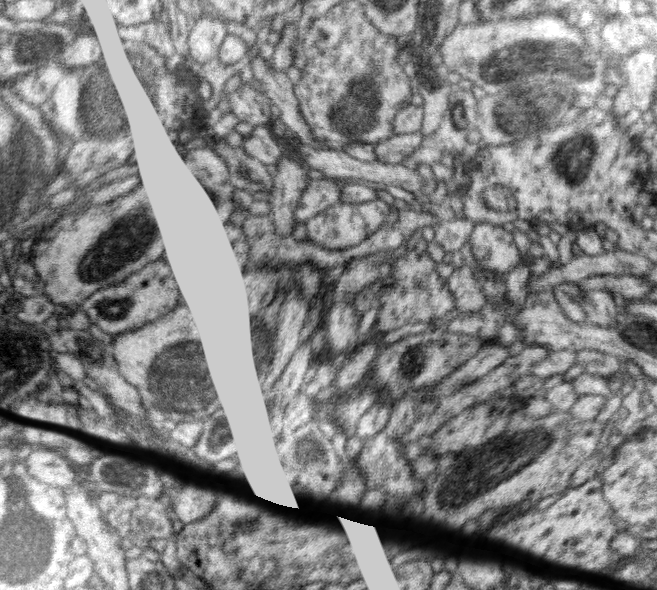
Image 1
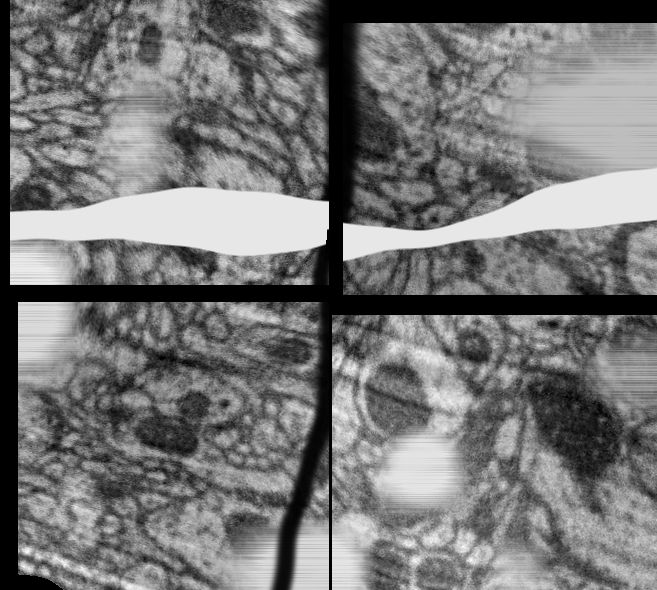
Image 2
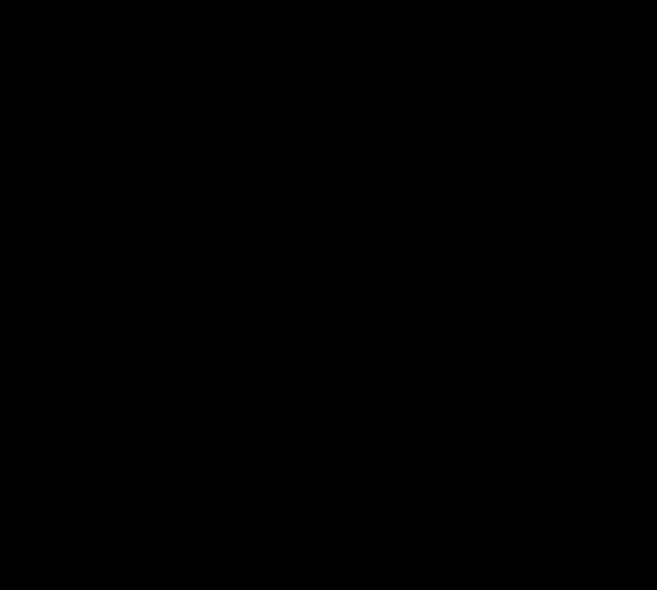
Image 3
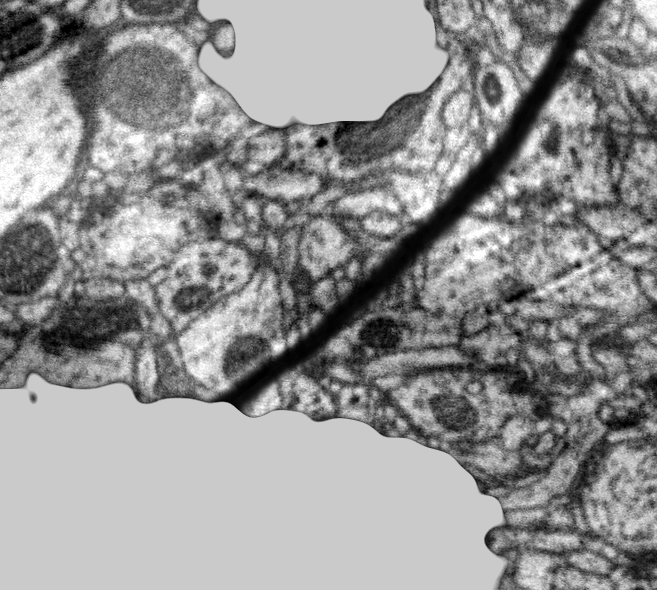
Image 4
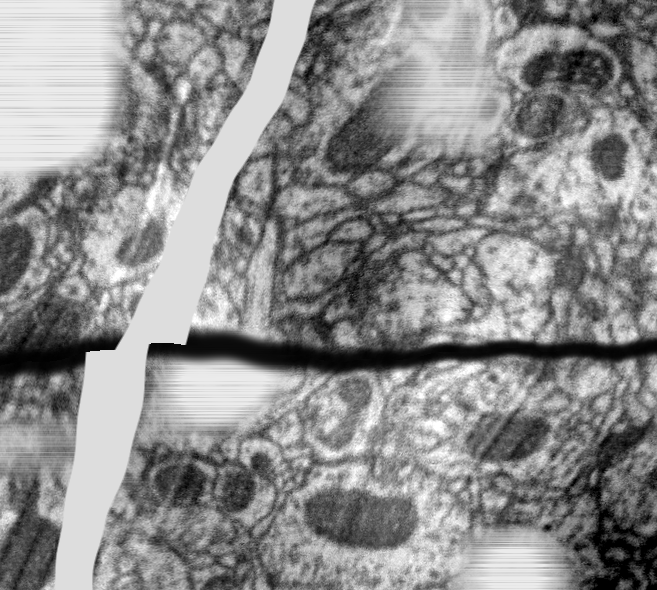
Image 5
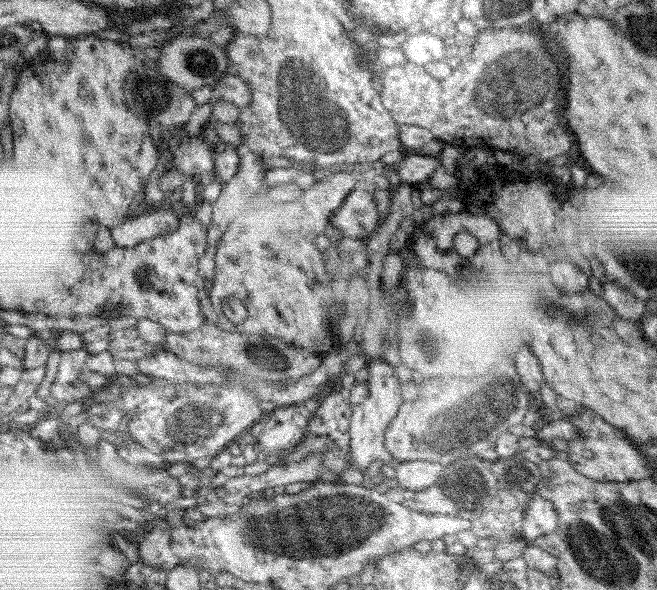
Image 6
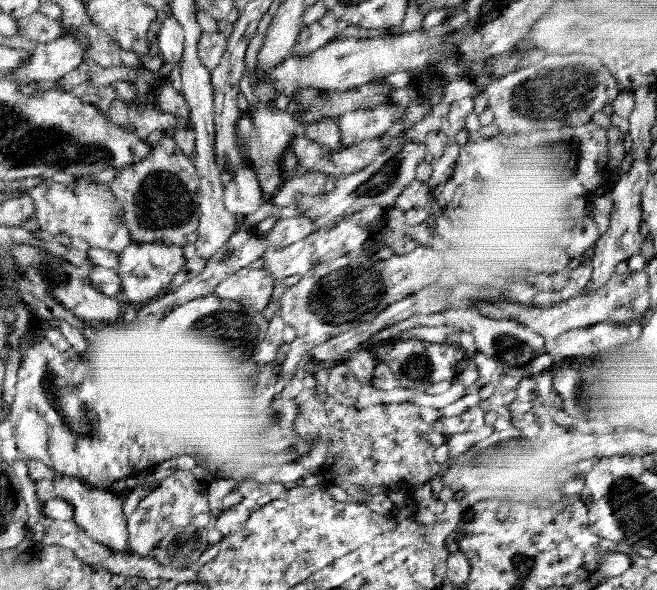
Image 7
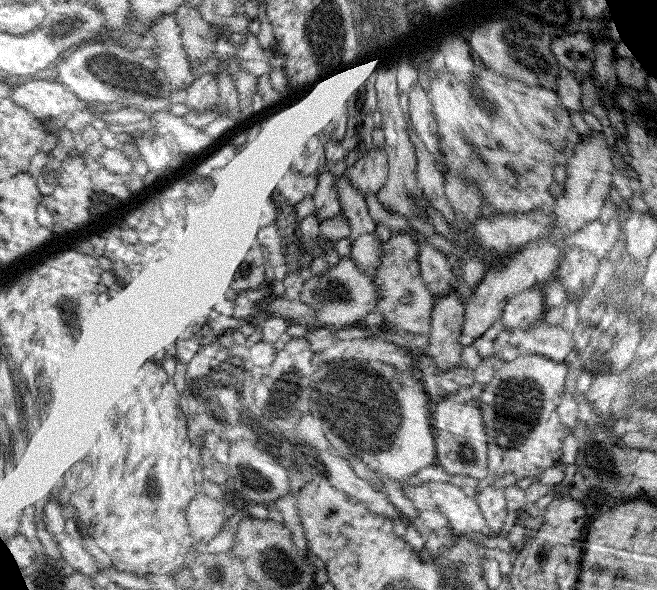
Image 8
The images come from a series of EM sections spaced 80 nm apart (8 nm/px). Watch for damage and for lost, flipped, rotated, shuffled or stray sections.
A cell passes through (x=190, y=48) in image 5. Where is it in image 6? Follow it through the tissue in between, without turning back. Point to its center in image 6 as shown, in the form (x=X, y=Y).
(x=420, y=50)

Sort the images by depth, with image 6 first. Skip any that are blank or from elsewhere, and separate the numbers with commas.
6, 4, 2, 5, 1, 8, 7

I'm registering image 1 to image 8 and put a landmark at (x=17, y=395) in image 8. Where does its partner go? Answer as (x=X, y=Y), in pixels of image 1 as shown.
(x=338, y=589)

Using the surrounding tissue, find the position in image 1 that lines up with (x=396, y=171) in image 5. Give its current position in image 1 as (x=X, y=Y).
(x=393, y=152)

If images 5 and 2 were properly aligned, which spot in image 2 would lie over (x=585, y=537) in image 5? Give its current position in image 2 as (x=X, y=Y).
(x=41, y=484)

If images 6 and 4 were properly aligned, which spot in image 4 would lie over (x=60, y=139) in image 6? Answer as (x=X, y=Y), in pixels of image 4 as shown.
(x=557, y=124)

